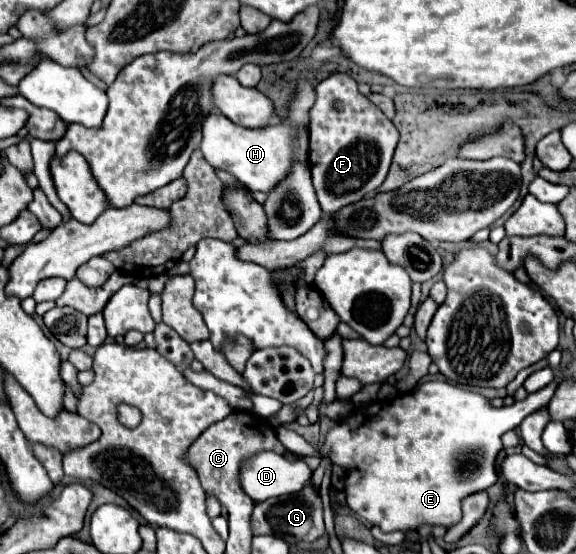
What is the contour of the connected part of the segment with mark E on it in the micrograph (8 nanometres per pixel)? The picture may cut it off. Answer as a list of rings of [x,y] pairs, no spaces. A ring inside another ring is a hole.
[[[428,381],[418,385],[412,393],[358,407],[352,417],[328,431],[320,453],[330,455],[332,463],[338,463],[344,469],[346,503],[368,523],[378,525],[382,531],[418,529],[420,523],[448,527],[460,519],[460,501],[468,493],[484,491],[496,483],[498,475],[494,461],[502,449],[502,433],[516,429],[526,415],[538,411],[542,405],[548,405],[556,387],[556,381],[552,381],[540,391],[528,395],[524,401],[514,401],[510,407],[492,407],[476,387]]]

